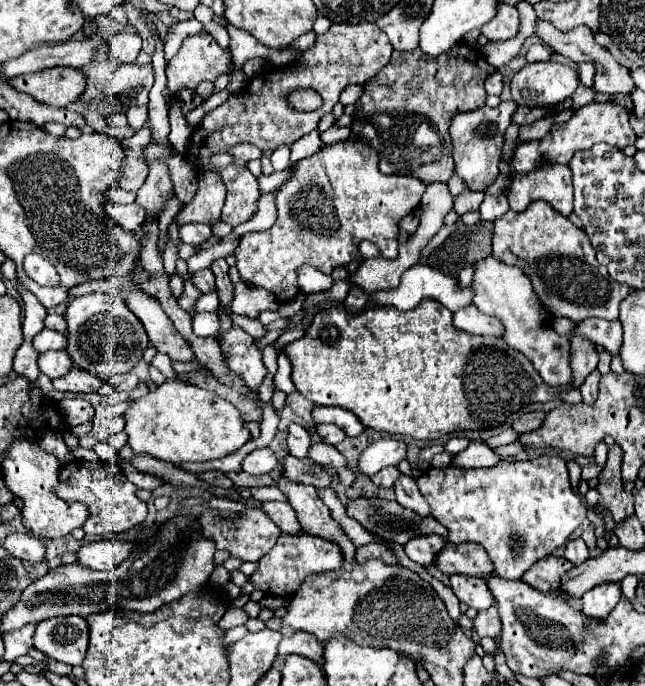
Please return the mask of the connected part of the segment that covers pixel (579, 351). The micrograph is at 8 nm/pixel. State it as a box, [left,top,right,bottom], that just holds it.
[571,337,597,389]

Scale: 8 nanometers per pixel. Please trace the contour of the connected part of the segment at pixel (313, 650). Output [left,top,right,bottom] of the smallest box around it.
[279,631,323,663]

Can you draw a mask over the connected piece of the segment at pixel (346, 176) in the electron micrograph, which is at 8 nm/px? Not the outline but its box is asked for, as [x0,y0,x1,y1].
[235,139,427,303]

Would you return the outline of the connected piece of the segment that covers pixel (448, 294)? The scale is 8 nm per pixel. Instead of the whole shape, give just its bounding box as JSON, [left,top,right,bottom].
[371,265,475,311]

